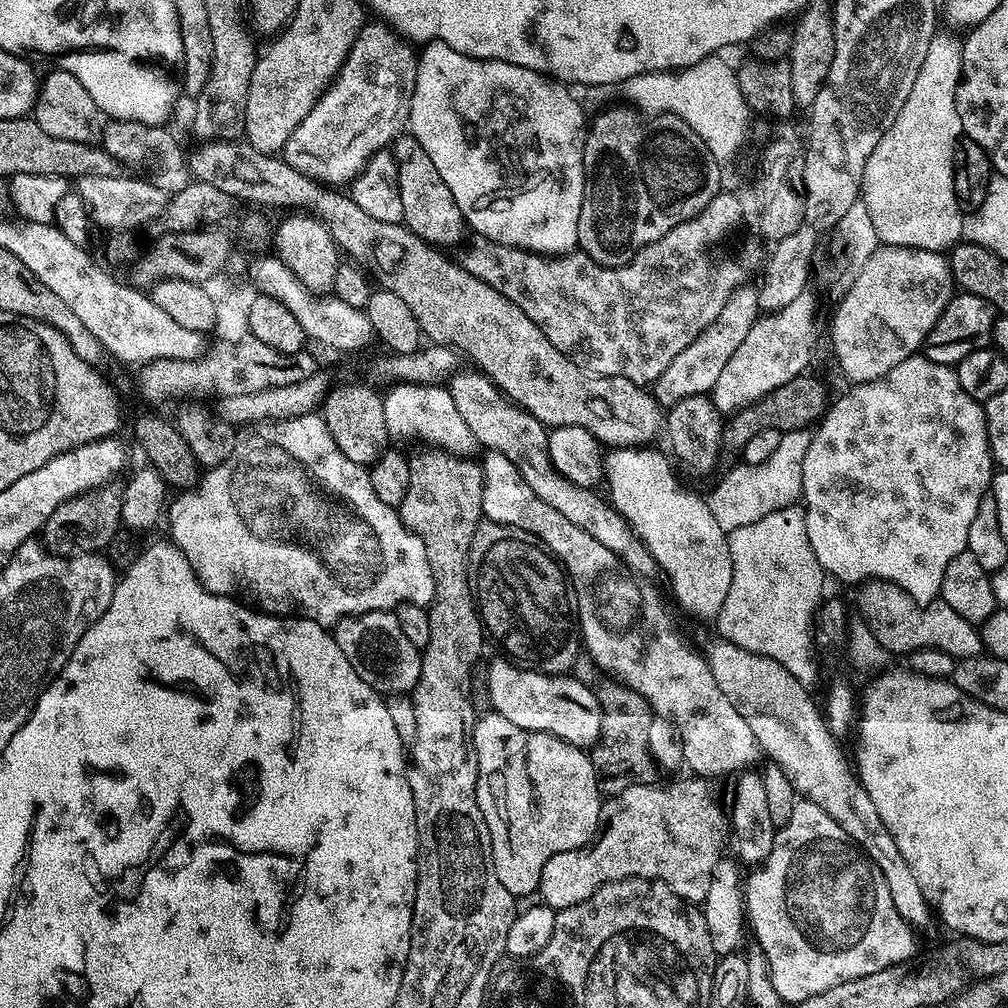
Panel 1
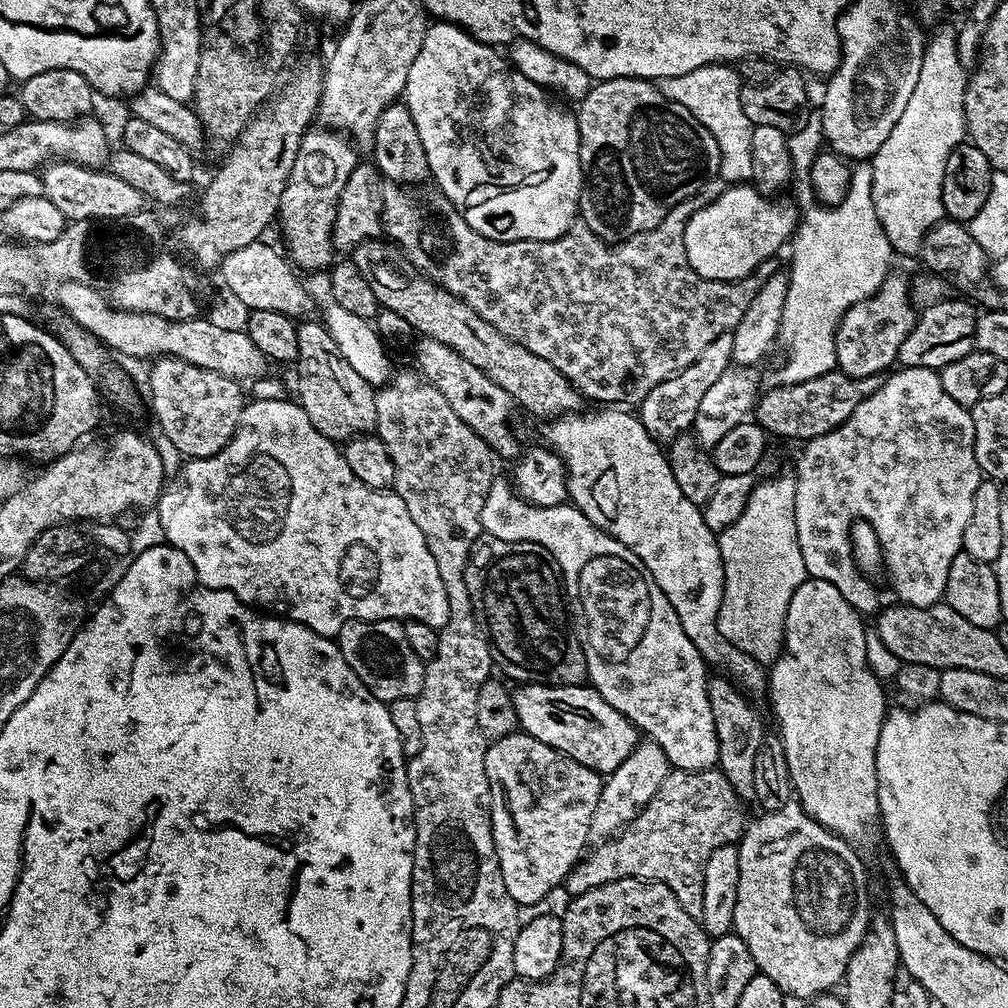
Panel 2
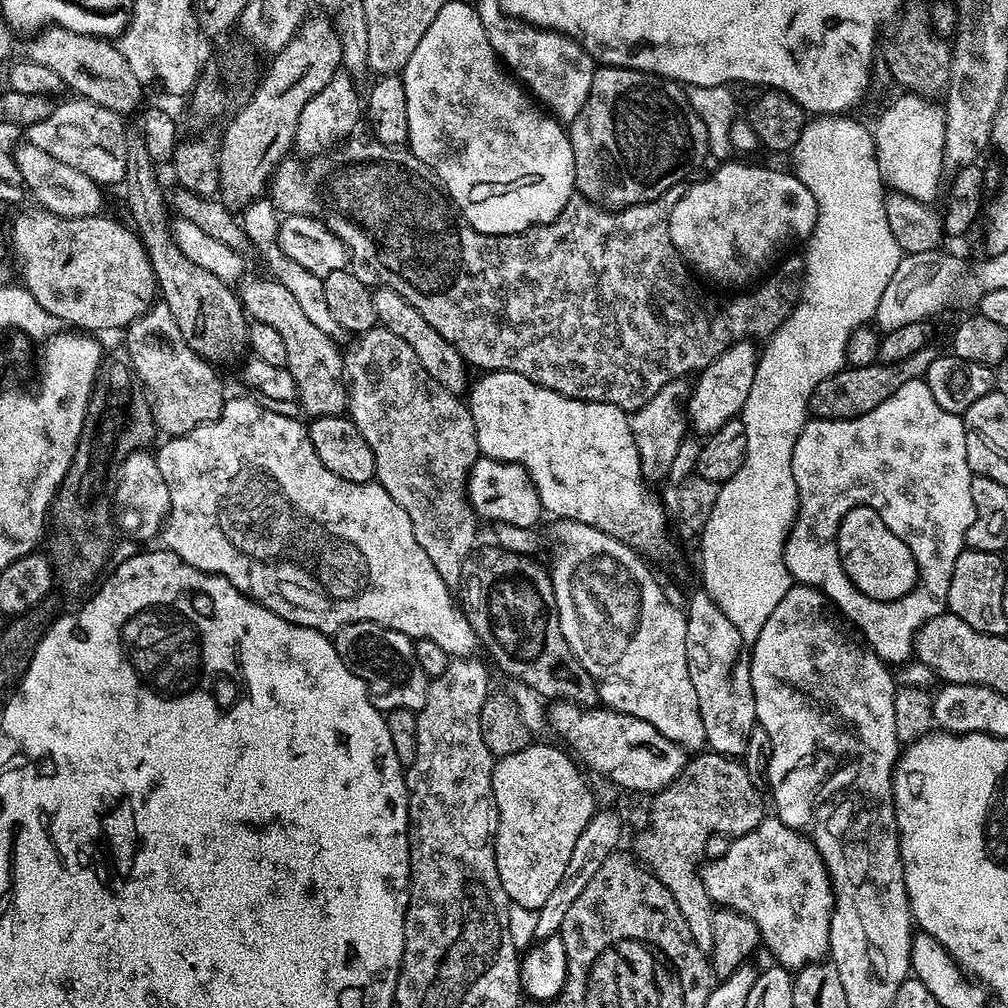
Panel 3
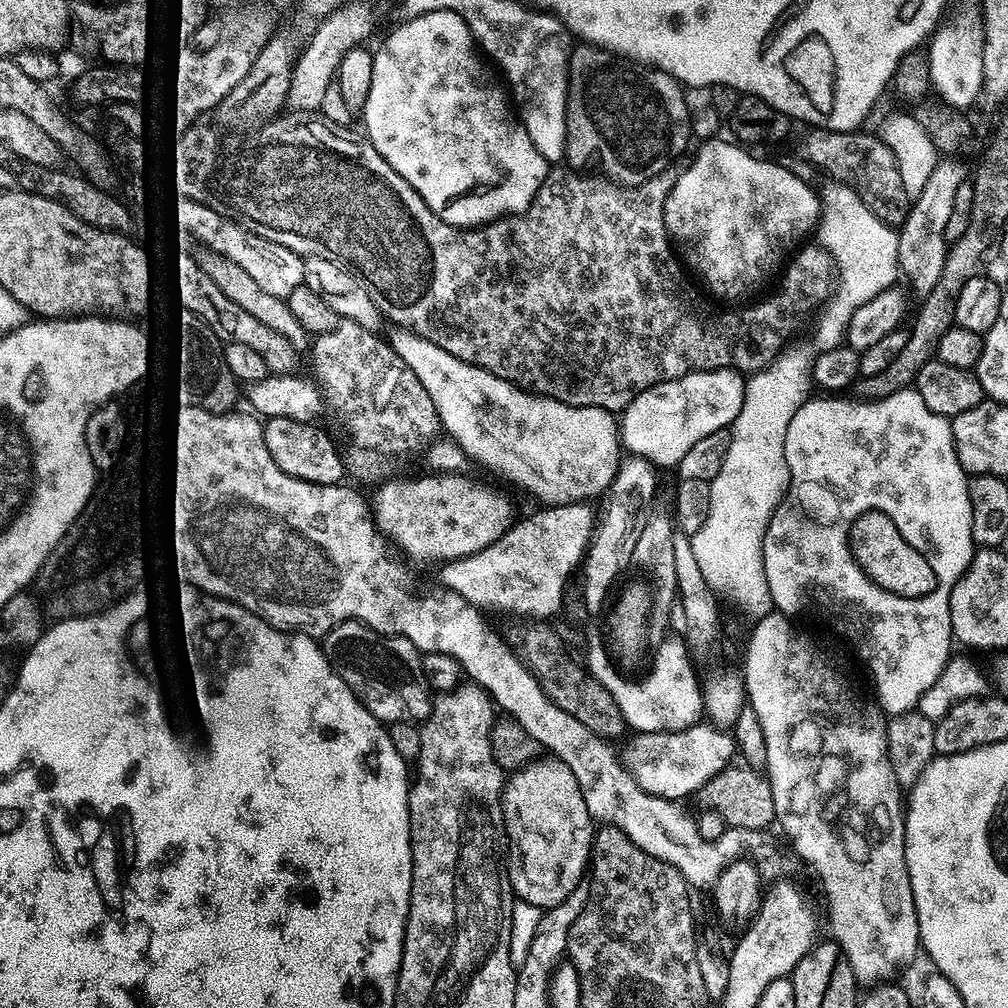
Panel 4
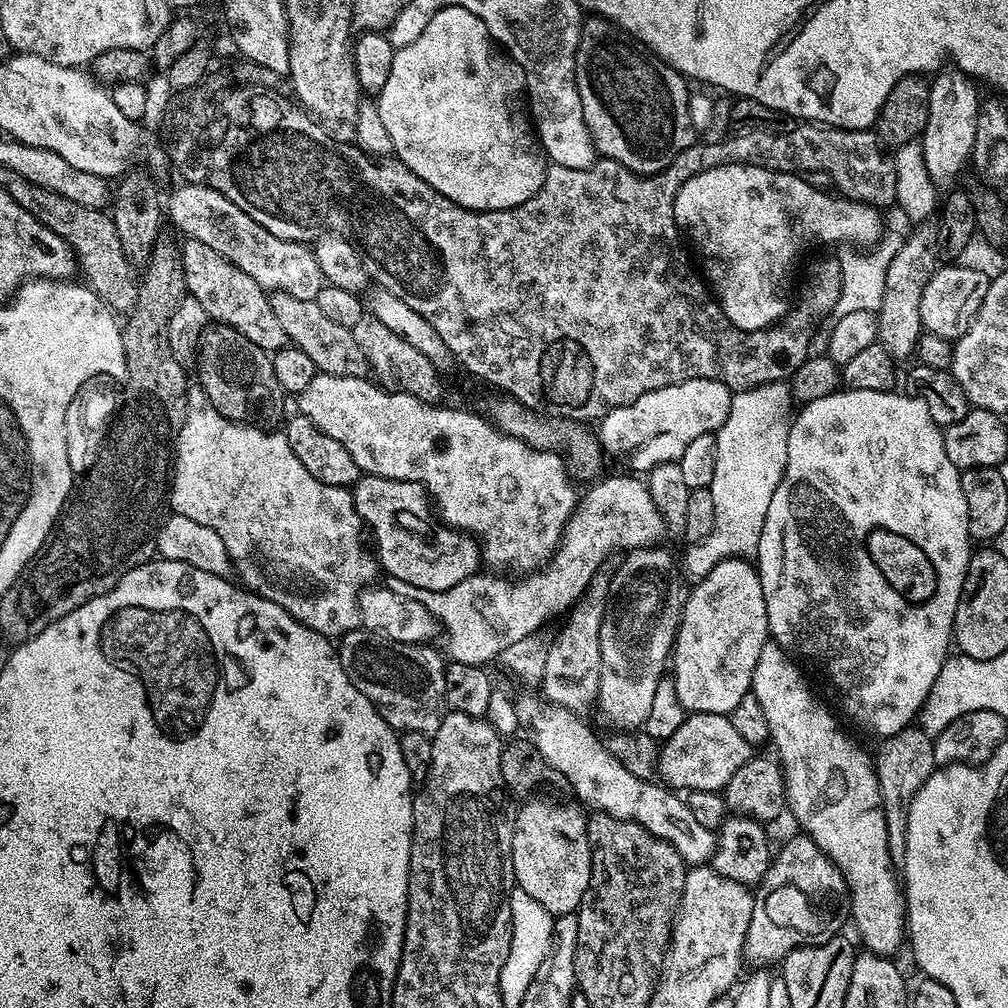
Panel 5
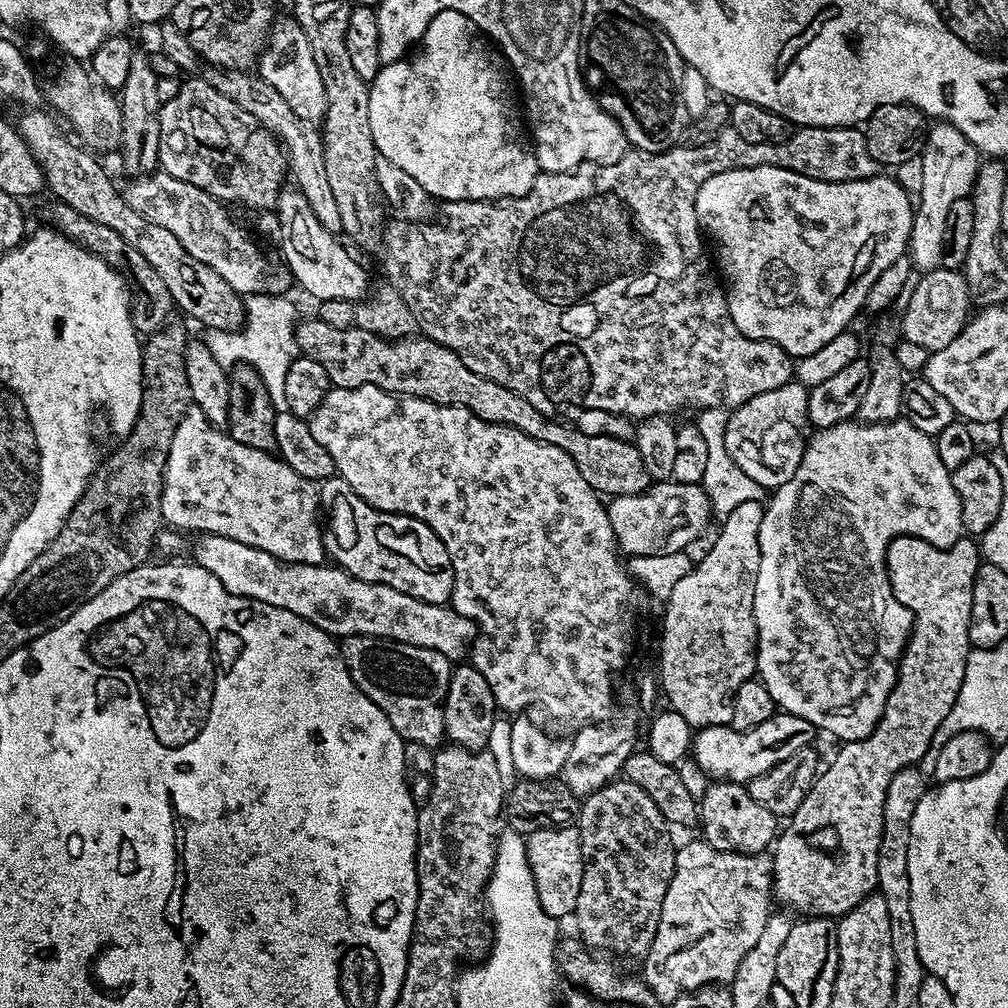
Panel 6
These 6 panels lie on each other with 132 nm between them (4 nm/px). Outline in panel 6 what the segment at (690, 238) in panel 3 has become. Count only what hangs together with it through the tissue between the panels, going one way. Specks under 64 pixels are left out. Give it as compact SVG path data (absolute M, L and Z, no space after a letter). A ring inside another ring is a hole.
M754 166L753 168L735 168L729 172L722 174L714 174L710 178L706 178L706 182L702 182L702 186L696 191L696 199L694 201L694 211L696 214L696 221L700 223L703 235L709 241L713 240L717 244L716 260L720 263L719 275L722 277L723 287L726 289L728 297L728 313L734 322L734 326L738 326L738 330L743 336L749 336L755 340L769 340L778 346L782 346L782 350L786 350L786 354L793 358L799 358L806 354L814 354L814 350L819 350L821 346L826 346L826 342L830 342L830 338L836 338L838 334L844 332L856 315L859 314L860 308L862 309L868 303L868 295L870 294L870 286L874 286L874 282L878 282L878 274L882 274L882 270L886 270L886 266L890 266L890 262L894 262L899 256L905 255L908 251L908 239L910 238L910 230L912 229L912 213L914 211L914 200L900 183L897 182L891 175L881 174L878 176L871 176L870 178L862 178L861 180L851 180L850 182L829 182L828 180L819 180L818 178L810 178L798 174L789 168L779 168L779 166Z

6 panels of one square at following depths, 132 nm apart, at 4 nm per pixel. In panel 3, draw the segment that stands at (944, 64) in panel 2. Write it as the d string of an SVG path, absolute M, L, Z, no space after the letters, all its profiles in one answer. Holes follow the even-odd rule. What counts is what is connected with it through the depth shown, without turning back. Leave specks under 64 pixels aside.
M900 94L896 101L877 118L874 123L876 137L876 161L880 167L880 174L885 185L891 191L901 192L915 200L932 202L936 195L942 192L940 175L946 172L944 166L944 143L946 142L946 126L944 125L944 109L939 103L933 102L929 97L915 94Z

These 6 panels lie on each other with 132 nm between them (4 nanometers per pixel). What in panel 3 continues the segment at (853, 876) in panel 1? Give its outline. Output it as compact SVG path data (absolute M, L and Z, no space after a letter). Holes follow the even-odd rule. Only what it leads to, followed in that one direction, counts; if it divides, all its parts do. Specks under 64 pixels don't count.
M765 818L754 830L735 837L721 857L709 859L705 864L699 873L713 905L733 908L735 912L750 918L754 926L758 926L760 939L772 951L776 959L773 961L777 965L799 970L807 964L823 961L829 955L828 931L836 895L832 892L832 880L828 876L824 859L803 831L786 826L778 819Z

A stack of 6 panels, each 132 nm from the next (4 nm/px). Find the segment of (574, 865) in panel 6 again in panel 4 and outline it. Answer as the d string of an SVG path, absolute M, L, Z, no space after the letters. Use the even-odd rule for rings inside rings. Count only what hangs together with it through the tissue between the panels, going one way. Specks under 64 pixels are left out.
M541 758L528 764L524 768L517 768L504 781L504 829L508 835L509 845L506 849L506 863L508 866L508 880L512 883L512 891L525 904L533 904L542 910L558 906L566 897L585 879L586 869L590 864L592 855L592 842L594 839L594 821L590 810L586 810L586 798L582 798L582 786L578 786L578 778L570 774L570 766L566 766L555 758Z

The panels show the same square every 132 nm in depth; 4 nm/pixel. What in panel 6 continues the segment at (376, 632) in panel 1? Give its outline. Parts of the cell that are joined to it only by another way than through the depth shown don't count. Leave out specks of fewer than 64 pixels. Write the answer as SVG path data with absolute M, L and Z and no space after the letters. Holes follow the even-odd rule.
M345 636L342 651L350 678L354 678L358 690L390 718L390 726L398 730L405 742L413 740L435 749L445 739L444 699L446 686L450 686L453 661L434 650L422 650L422 646L406 646L377 636Z

